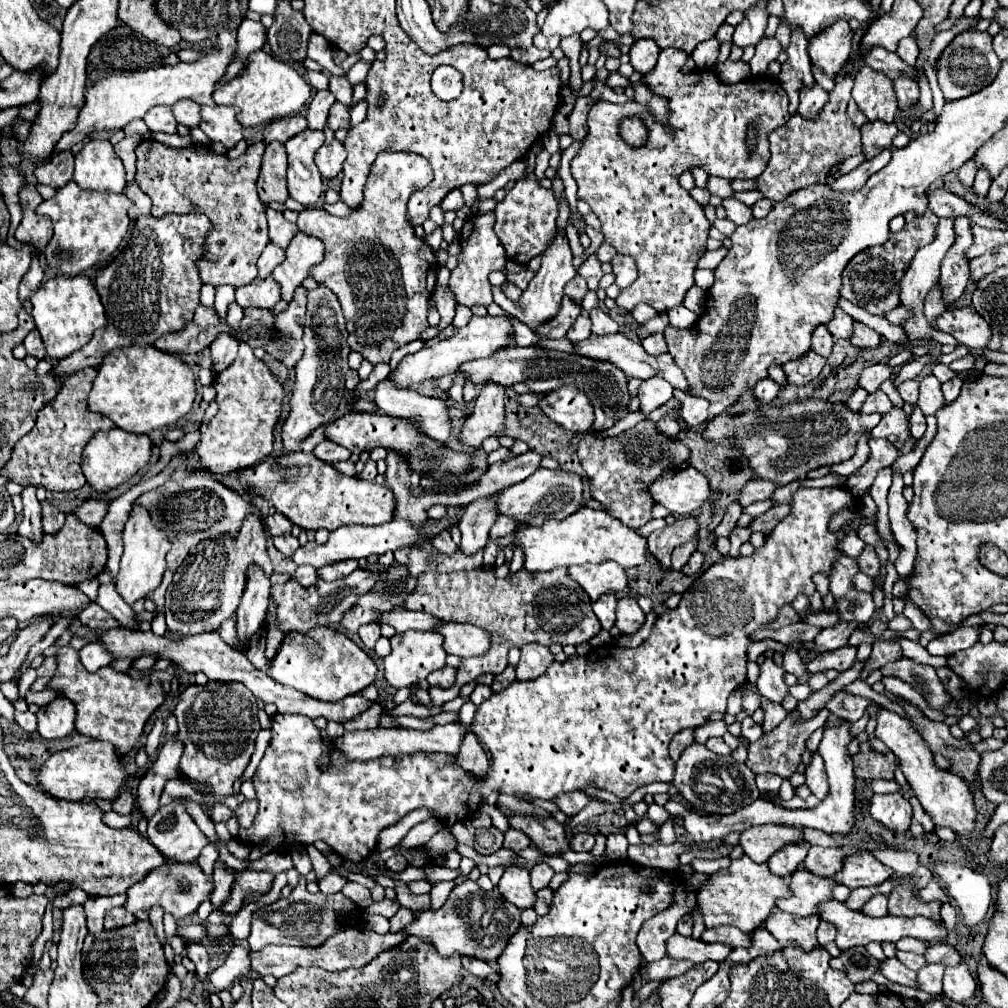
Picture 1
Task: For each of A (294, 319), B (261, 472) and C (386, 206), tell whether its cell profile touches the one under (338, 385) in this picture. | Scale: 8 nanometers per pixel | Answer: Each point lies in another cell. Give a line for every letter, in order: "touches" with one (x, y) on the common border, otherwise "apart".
A: touches (303, 330)
B: touches (291, 451)
C: touches (342, 313)

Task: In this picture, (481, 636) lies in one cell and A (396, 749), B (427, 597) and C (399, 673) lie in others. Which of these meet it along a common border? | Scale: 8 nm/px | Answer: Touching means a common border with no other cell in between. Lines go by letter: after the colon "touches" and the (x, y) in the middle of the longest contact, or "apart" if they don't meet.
A: apart
B: touches (476, 627)
C: touches (442, 640)

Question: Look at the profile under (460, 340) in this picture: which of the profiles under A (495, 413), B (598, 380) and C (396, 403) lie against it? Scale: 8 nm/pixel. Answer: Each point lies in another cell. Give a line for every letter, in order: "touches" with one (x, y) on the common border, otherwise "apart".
A: apart
B: touches (484, 357)
C: touches (396, 387)

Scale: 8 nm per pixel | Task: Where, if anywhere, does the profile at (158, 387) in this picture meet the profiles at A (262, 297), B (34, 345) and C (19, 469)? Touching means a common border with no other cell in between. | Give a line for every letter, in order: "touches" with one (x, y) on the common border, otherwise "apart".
A: apart
B: apart
C: touches (97, 411)

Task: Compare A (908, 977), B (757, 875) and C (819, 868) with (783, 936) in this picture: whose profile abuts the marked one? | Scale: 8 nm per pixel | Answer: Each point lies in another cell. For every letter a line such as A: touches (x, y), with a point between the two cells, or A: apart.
A: apart
B: touches (768, 916)
C: apart

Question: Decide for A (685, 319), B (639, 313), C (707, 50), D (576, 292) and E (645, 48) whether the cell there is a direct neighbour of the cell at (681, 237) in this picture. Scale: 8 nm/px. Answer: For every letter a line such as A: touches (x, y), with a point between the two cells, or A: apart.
A: touches (674, 307)
B: touches (647, 304)
C: touches (704, 68)
D: apart
E: touches (655, 65)

